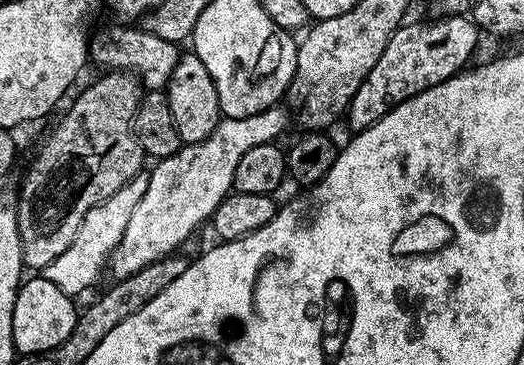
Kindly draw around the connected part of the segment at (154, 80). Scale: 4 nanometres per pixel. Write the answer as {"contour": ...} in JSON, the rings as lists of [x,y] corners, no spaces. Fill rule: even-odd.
{"contour":[[[118,23],[122,25],[102,25],[98,30],[95,28],[88,37],[88,57],[91,62],[99,65],[102,71],[125,71],[133,73],[142,82],[142,88],[146,91],[162,91],[170,84],[170,76],[176,67],[180,56],[177,44],[168,39],[160,39],[160,35],[150,33],[147,29],[135,27],[130,23]]]}

